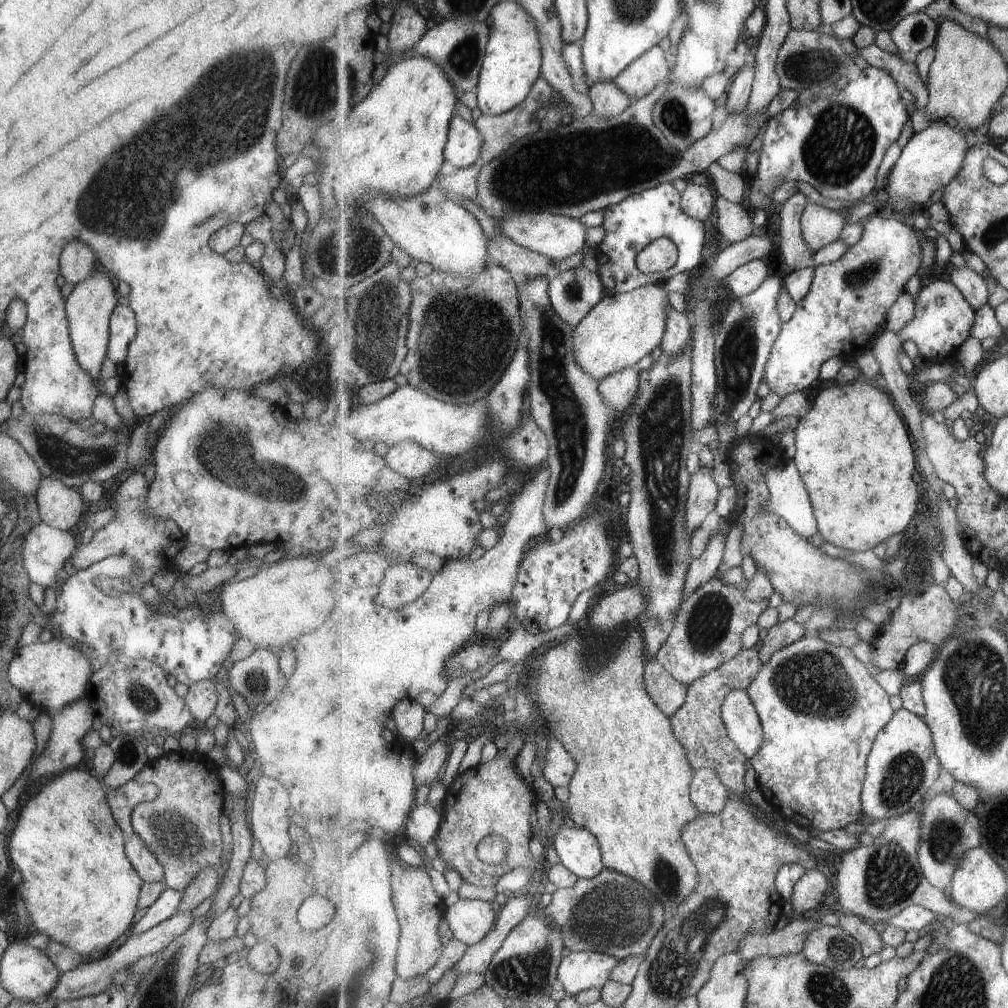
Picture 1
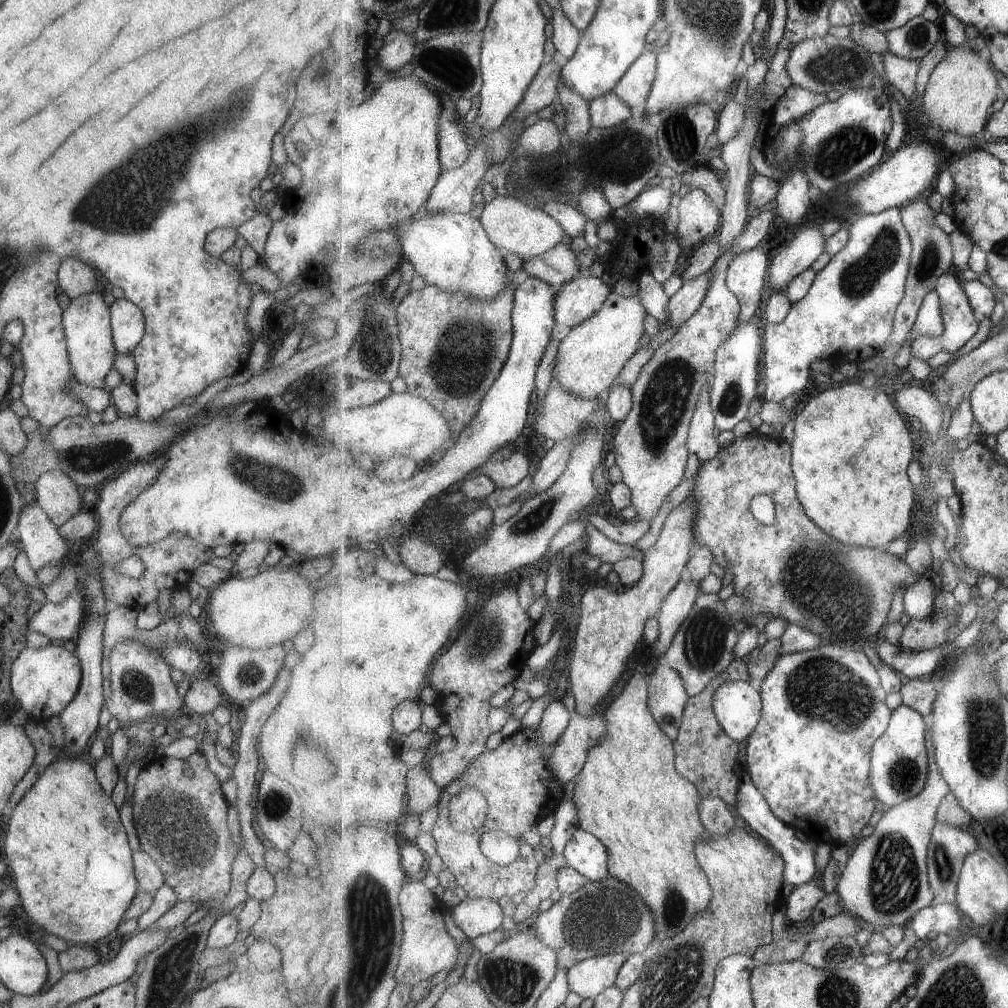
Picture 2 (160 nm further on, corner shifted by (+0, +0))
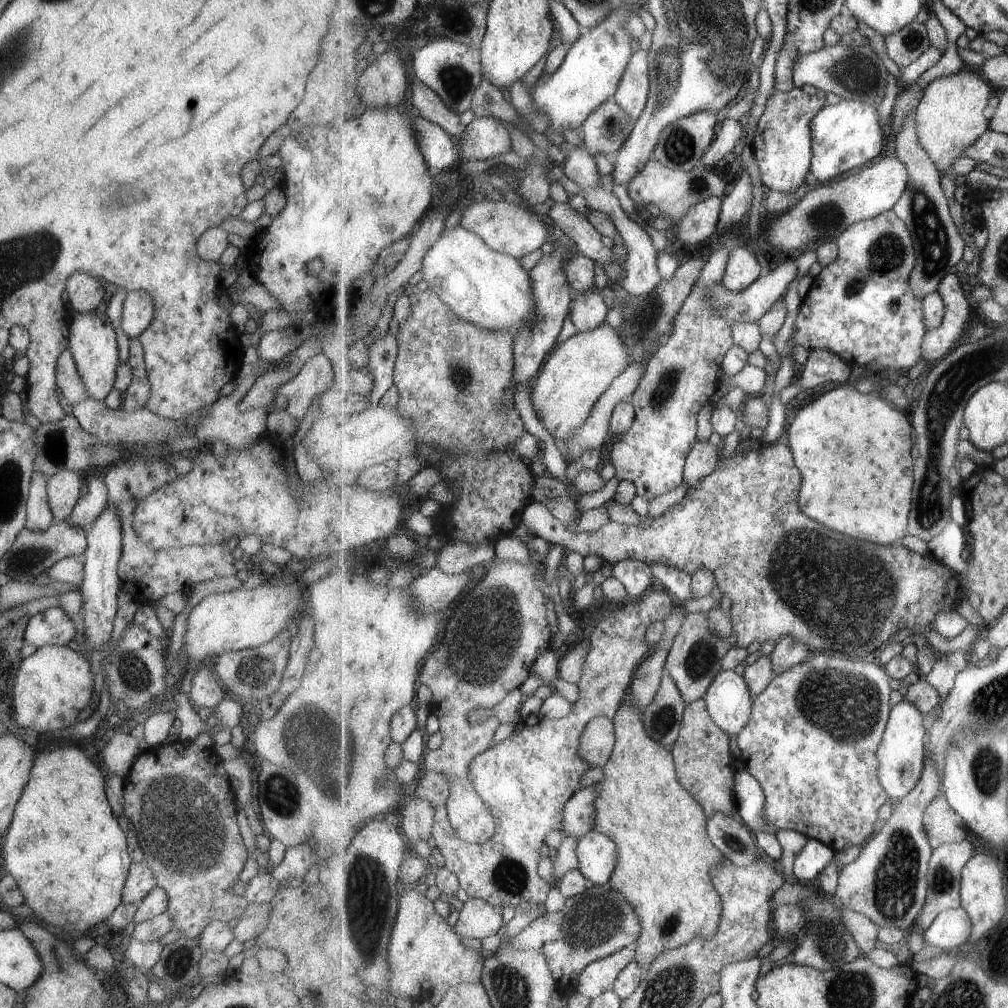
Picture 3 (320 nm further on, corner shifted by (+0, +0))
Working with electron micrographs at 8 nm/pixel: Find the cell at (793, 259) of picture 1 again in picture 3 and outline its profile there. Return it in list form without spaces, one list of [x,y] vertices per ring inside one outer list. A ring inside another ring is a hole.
[[[796,88],[789,92],[777,91],[769,97],[751,148],[761,180],[771,190],[798,193],[798,188],[805,183],[807,172],[812,170],[814,153],[812,120],[826,107],[825,94],[818,91],[815,95],[805,95]]]

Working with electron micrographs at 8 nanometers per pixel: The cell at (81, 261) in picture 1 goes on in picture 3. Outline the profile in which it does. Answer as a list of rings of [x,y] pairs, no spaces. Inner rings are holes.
[[[73,272],[65,281],[68,303],[73,313],[93,313],[103,302],[103,288],[95,278]]]

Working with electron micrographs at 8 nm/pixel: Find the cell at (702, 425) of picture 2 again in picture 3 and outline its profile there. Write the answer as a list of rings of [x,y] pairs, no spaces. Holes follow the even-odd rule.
[[[697,441],[686,460],[684,482],[689,488],[696,487],[703,482],[704,477],[718,469],[719,460],[720,454],[717,454],[717,450],[711,444]]]

